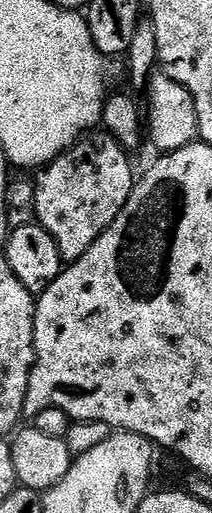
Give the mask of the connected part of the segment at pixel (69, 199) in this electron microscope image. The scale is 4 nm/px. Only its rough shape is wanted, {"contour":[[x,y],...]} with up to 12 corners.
{"contour":[[92,131],[34,174],[64,263],[121,215],[128,150]]}

